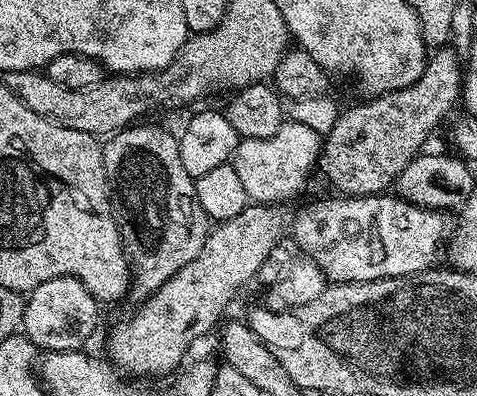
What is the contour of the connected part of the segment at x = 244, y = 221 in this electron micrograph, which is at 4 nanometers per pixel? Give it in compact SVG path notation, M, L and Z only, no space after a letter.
M251 202L245 210L241 210L241 214L237 214L237 218L216 223L208 231L201 246L201 254L197 254L193 262L181 266L181 270L177 270L177 274L173 274L169 282L162 284L154 294L136 307L139 309L124 324L119 324L112 330L111 337L107 340L108 354L106 353L110 363L128 377L169 375L182 362L183 355L190 350L194 340L201 339L206 332L216 331L217 325L224 319L223 311L230 306L231 299L238 294L239 288L245 287L250 280L254 281L269 250L280 247L282 240L279 239L283 232L285 236L289 228L288 217L287 220L283 217L281 209L282 207L274 204Z

